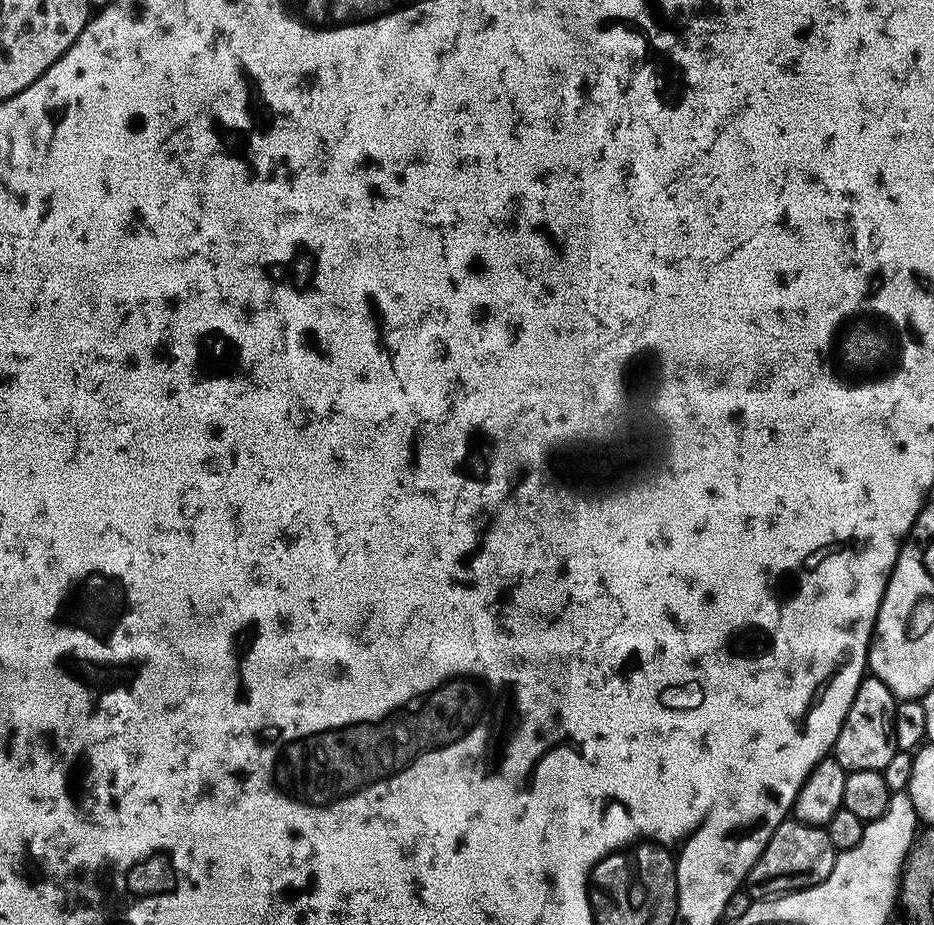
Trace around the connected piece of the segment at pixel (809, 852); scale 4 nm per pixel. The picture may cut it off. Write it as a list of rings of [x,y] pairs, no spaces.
[[[795,818],[783,820],[778,830],[774,830],[770,842],[766,842],[766,850],[762,850],[758,862],[754,862],[746,881],[746,891],[753,898],[767,898],[797,888],[809,888],[811,884],[830,878],[837,855],[827,827],[803,824]]]

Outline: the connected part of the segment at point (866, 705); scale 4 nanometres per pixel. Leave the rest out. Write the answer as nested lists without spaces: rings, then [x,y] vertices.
[[[865,675],[864,681],[854,694],[854,702],[850,702],[846,722],[842,722],[842,730],[836,739],[834,759],[844,767],[845,772],[879,772],[886,766],[886,762],[890,762],[890,758],[894,758],[898,751],[894,738],[894,714],[897,703],[898,697],[877,676]]]

